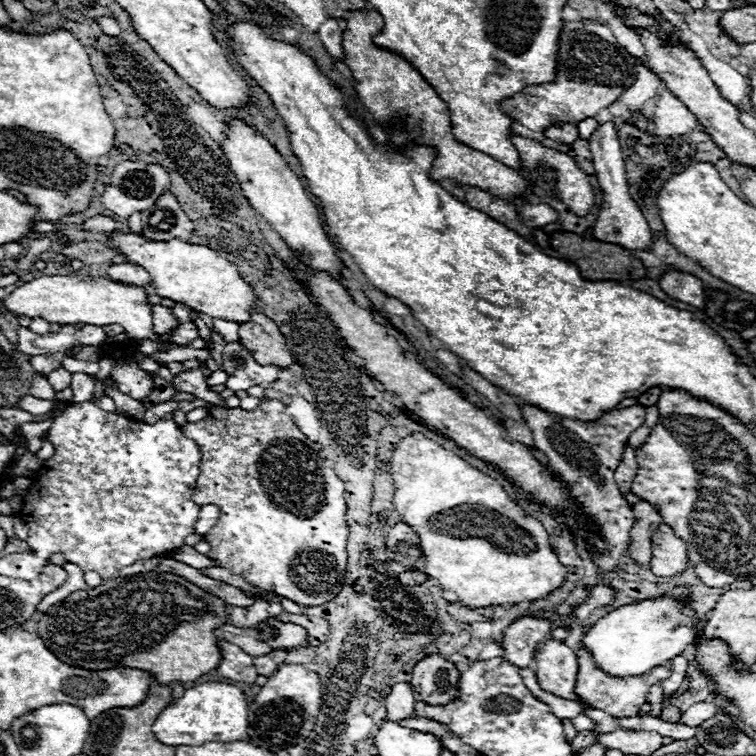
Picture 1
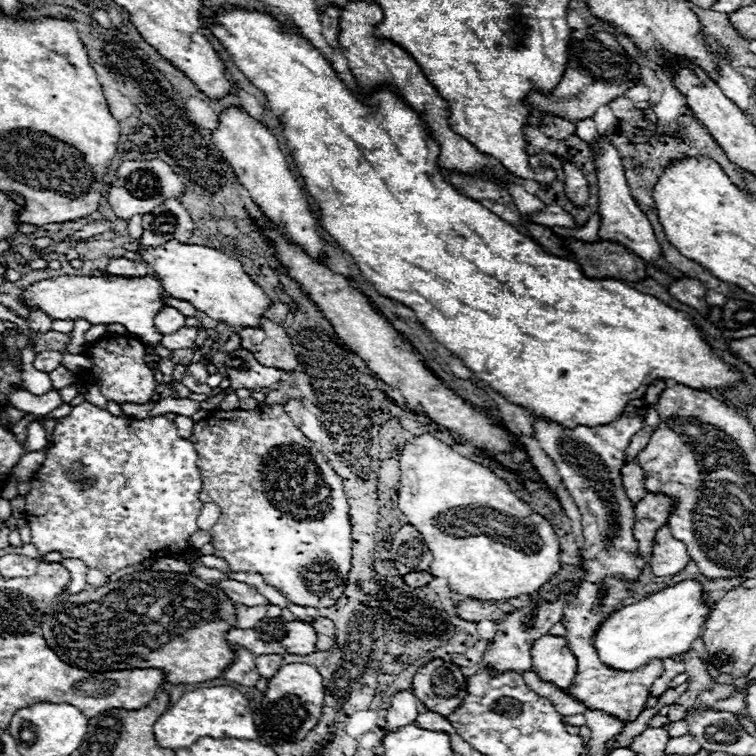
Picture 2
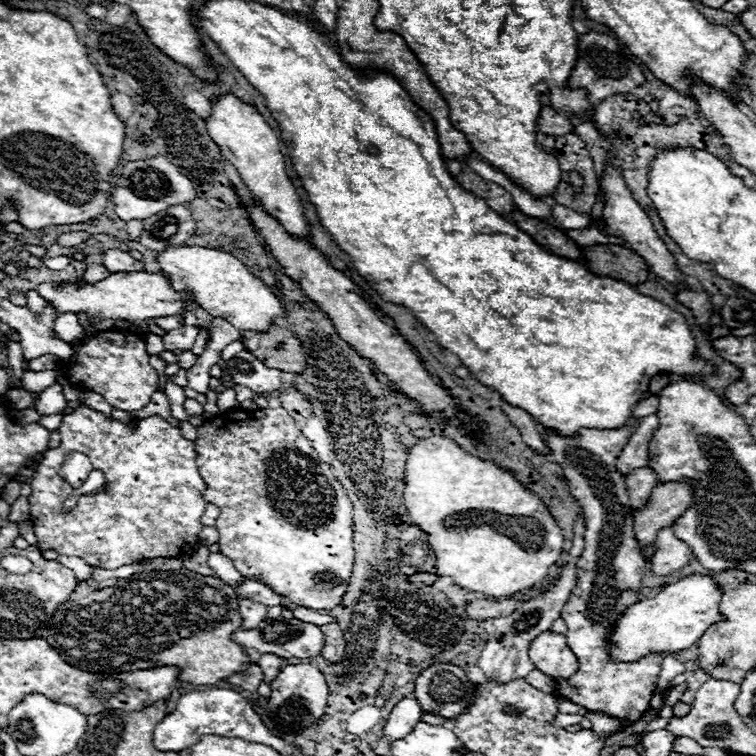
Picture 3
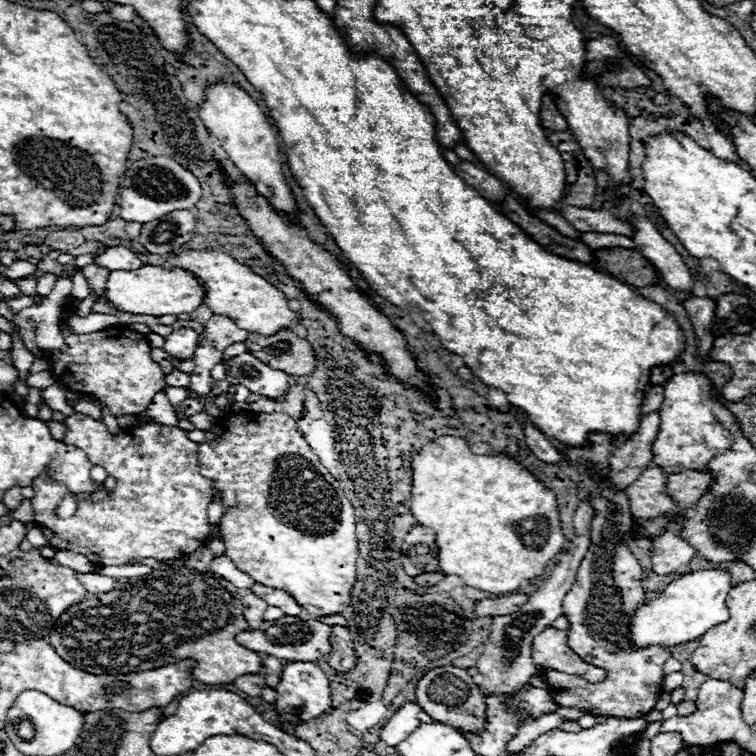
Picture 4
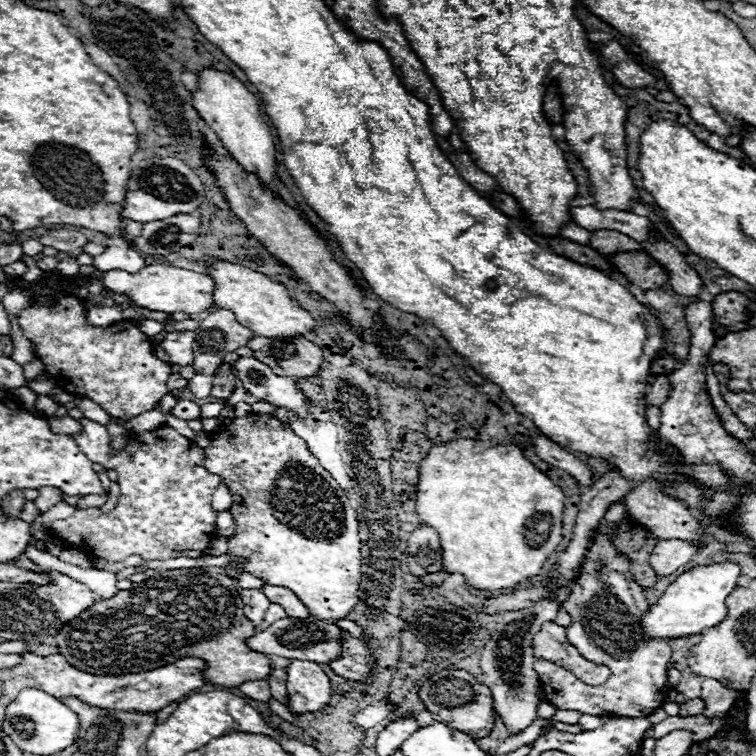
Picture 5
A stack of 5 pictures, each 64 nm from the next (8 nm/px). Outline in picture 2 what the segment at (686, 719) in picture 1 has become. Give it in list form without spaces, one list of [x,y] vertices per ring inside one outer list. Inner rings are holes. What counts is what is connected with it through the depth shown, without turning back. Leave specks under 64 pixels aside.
[[[744,692],[734,694],[734,696],[728,698],[728,700],[716,702],[716,704],[712,706],[712,710],[730,710],[730,712],[734,712],[734,714],[742,712],[742,710],[744,710]]]

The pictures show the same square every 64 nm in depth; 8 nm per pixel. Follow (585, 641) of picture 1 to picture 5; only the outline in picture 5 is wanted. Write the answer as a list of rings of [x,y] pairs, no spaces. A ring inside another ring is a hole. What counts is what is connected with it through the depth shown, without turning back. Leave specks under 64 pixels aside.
[[[724,562],[724,564],[712,564],[712,566],[696,566],[684,574],[680,574],[668,588],[666,592],[658,598],[656,604],[650,606],[648,614],[642,614],[640,620],[640,628],[642,628],[642,636],[644,638],[664,638],[664,640],[672,640],[672,638],[684,638],[684,636],[694,636],[694,634],[702,634],[708,628],[716,626],[718,622],[722,622],[728,614],[726,610],[726,596],[736,588],[736,578],[740,576],[740,566],[732,564],[732,562]]]

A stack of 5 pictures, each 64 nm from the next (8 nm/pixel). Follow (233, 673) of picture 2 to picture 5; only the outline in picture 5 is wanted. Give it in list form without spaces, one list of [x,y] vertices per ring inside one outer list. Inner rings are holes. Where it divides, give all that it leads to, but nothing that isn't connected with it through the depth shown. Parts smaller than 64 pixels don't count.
[[[246,680],[246,682],[240,684],[240,690],[248,698],[254,698],[254,700],[260,700],[260,702],[266,702],[270,698],[270,688],[268,688],[266,680]]]

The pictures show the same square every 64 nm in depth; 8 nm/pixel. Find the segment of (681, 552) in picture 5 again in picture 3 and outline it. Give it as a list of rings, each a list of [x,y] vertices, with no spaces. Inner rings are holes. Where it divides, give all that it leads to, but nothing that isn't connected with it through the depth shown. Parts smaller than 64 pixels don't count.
[[[672,528],[658,532],[658,538],[654,542],[654,554],[650,558],[650,566],[656,576],[668,576],[670,572],[676,572],[684,568],[692,558],[692,550],[686,542],[674,536]]]

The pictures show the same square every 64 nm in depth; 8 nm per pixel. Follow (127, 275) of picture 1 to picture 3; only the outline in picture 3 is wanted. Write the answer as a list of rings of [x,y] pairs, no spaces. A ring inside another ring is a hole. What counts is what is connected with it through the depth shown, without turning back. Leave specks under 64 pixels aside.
[[[122,252],[122,260],[104,260],[106,270],[112,272],[142,272],[144,264],[134,260],[128,252]]]

